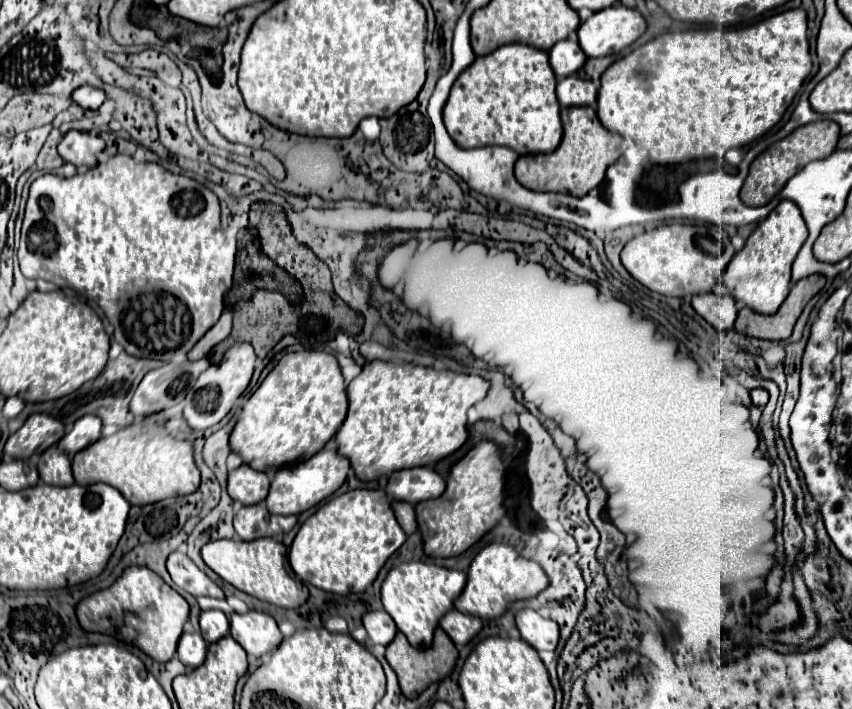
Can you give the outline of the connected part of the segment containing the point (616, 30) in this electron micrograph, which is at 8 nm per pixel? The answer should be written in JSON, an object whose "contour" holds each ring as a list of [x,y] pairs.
{"contour":[[[624,5],[596,11],[578,27],[578,41],[586,57],[604,57],[622,51],[646,31],[644,17]]]}

